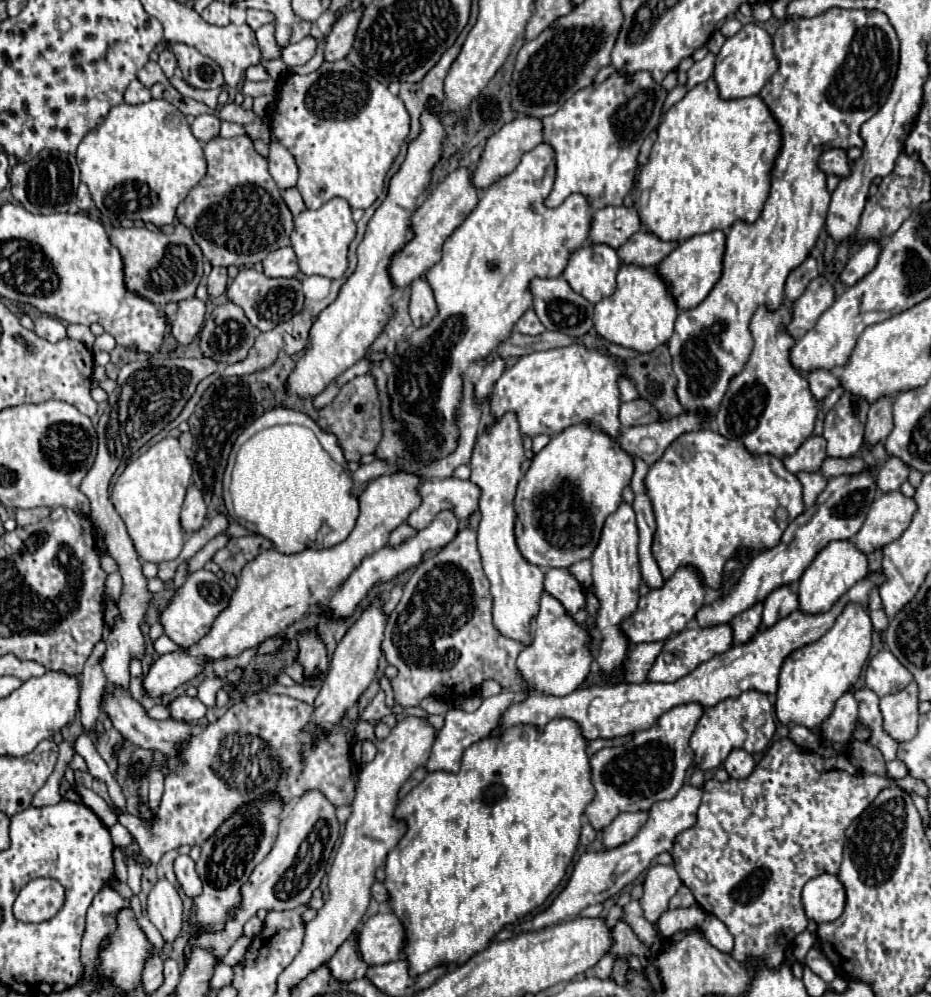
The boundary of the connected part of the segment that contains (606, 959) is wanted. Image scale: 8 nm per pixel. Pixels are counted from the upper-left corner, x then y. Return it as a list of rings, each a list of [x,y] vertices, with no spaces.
[[[606,953],[598,963],[596,963],[596,967],[592,969],[592,973],[594,973],[594,977],[598,977],[598,979],[608,979],[610,977],[610,971],[612,971],[612,963],[616,961],[616,955],[612,955],[612,953]]]

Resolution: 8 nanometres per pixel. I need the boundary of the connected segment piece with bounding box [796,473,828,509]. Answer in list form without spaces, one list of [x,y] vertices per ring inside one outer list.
[[[798,473],[796,475],[804,487],[804,505],[810,509],[816,503],[816,497],[824,491],[828,479],[822,473]]]

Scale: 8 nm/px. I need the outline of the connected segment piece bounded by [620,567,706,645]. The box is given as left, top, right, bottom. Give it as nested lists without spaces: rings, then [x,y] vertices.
[[[682,567],[674,573],[672,579],[664,583],[662,589],[650,591],[646,597],[640,599],[638,609],[634,615],[622,621],[620,629],[626,635],[630,645],[640,645],[640,643],[654,643],[654,641],[666,641],[674,633],[680,633],[682,629],[688,627],[688,623],[694,619],[698,613],[698,607],[704,603],[704,585],[700,583],[698,573],[692,567]]]

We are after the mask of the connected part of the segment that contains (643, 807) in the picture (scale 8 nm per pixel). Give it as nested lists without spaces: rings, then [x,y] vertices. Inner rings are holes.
[[[698,703],[672,707],[658,719],[658,723],[654,723],[654,727],[650,727],[650,731],[640,731],[624,745],[604,747],[590,757],[596,797],[586,805],[584,815],[596,831],[606,829],[620,813],[648,811],[654,803],[672,799],[682,789],[686,771],[694,759],[688,741],[702,713],[704,709],[698,707]]]

